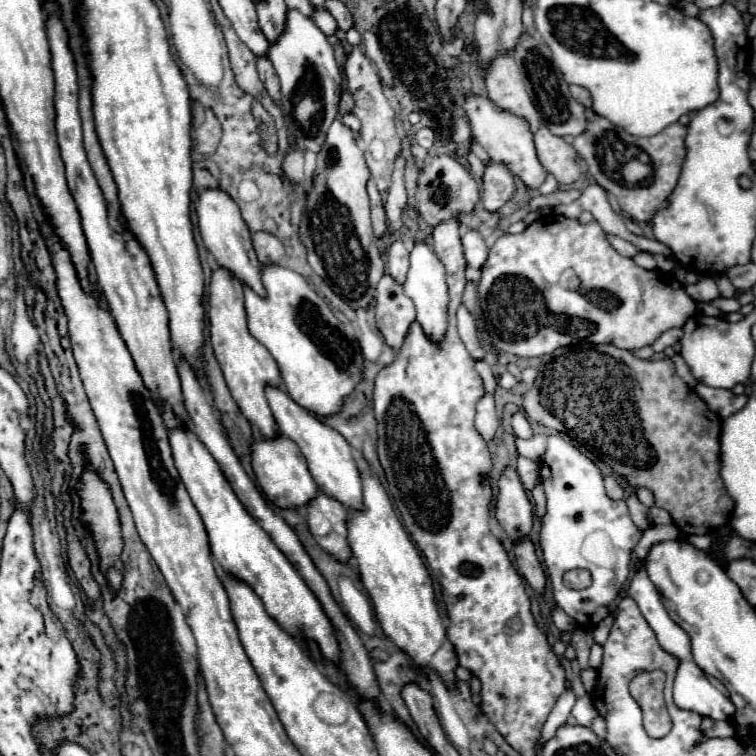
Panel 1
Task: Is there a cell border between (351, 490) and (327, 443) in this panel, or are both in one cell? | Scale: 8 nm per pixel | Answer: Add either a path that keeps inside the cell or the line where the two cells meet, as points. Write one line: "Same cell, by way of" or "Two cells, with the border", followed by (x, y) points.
Same cell, by way of (337, 467)

